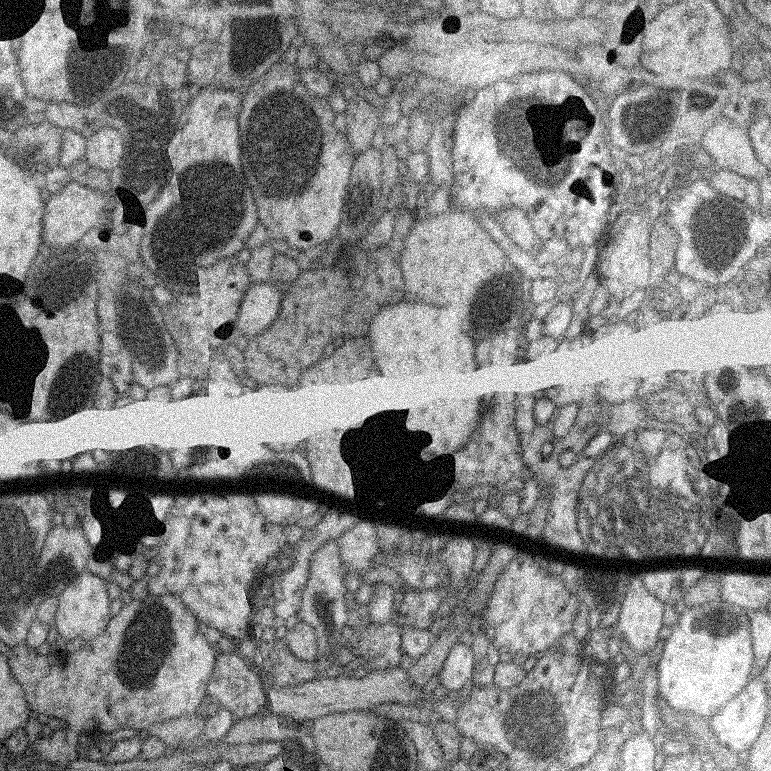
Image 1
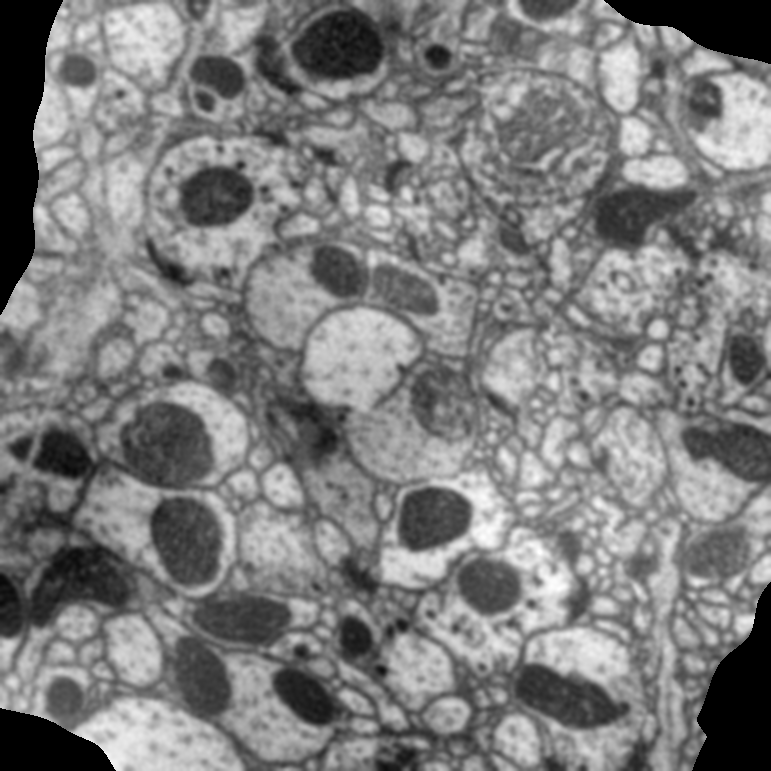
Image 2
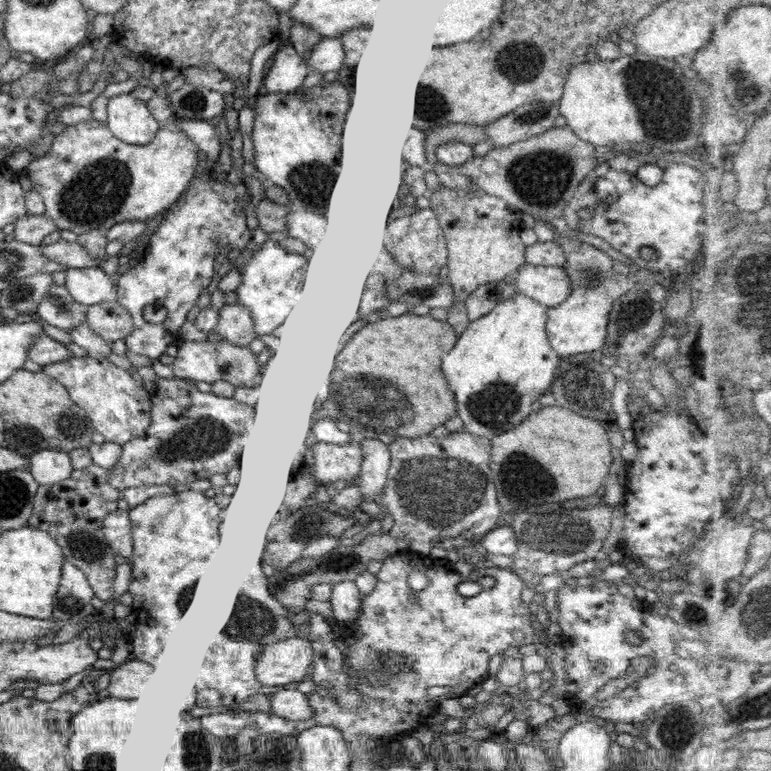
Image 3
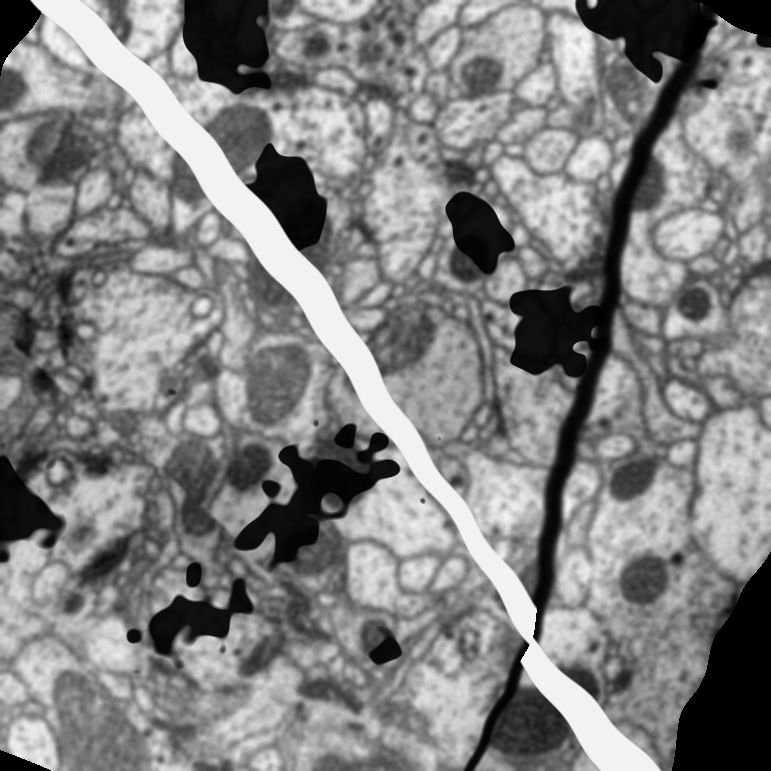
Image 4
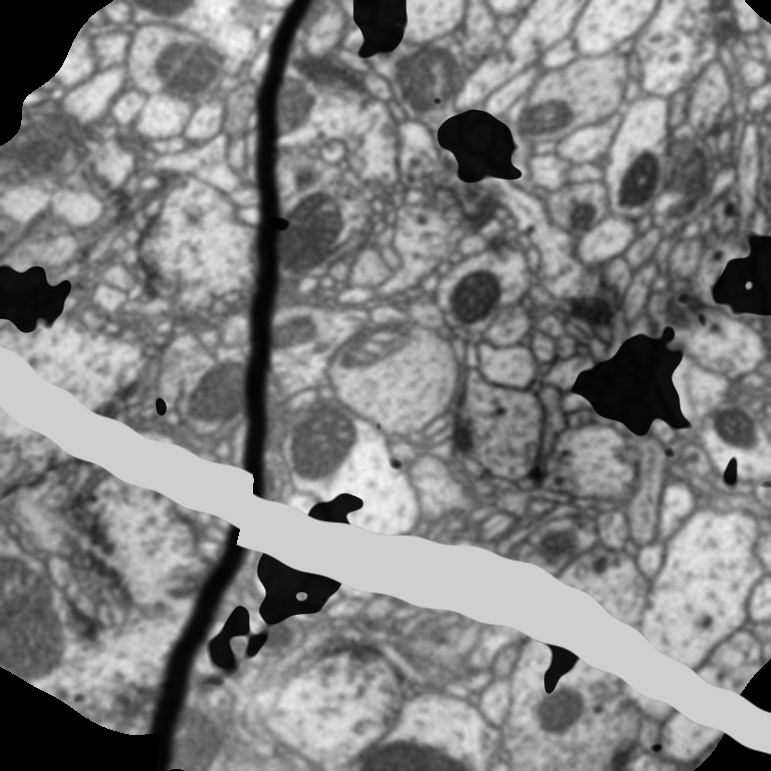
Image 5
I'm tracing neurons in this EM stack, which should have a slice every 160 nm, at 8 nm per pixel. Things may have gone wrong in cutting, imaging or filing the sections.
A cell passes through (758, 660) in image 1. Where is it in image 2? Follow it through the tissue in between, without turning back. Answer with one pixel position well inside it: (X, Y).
(700, 61)

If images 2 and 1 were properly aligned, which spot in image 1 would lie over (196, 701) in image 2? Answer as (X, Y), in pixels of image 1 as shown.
(47, 269)

